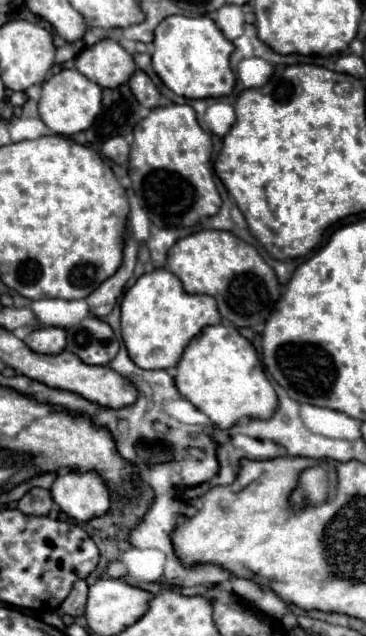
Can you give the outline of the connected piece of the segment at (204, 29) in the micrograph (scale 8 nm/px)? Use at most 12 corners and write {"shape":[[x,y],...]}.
{"shape":[[168,16],[152,66],[188,100],[228,96],[234,44],[208,16]]}

